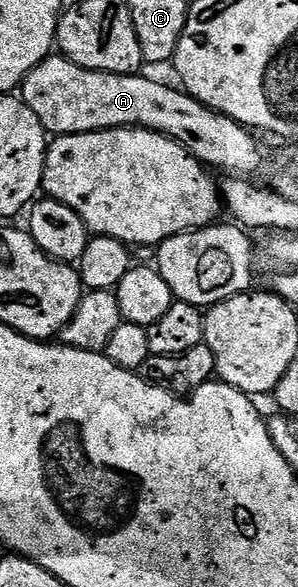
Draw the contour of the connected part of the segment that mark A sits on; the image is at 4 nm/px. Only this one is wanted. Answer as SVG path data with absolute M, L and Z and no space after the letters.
M51 55L24 78L20 86L22 102L40 119L47 134L95 133L105 129L151 129L163 133L173 141L179 141L197 161L211 170L227 169L230 175L254 175L265 163L262 145L255 134L245 125L236 123L228 115L217 113L204 103L200 103L191 93L181 87L173 89L162 81L153 81L133 73L101 73L80 67L61 55Z

